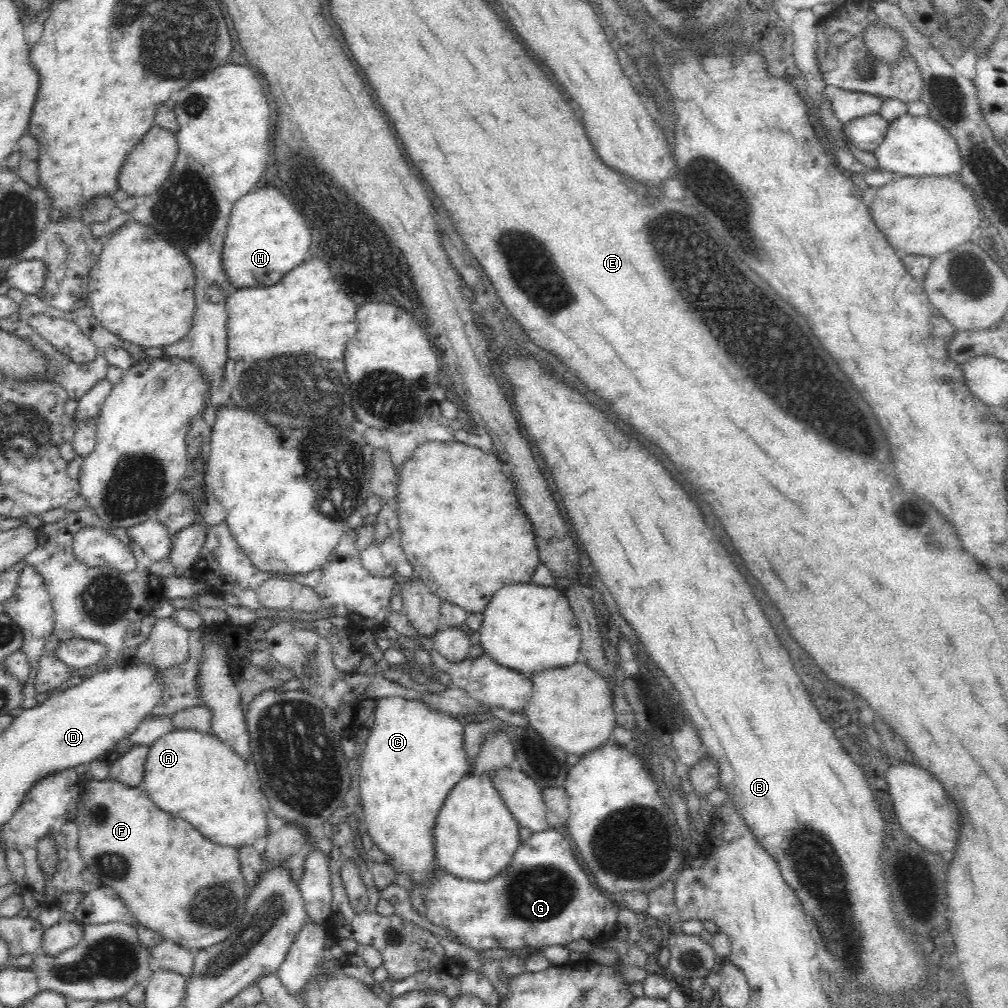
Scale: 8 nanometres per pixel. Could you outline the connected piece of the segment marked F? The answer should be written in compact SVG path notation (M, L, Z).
M105 779L104 781L88 780L84 784L84 796L80 800L82 804L78 804L78 827L79 827L79 848L86 865L90 867L93 872L102 882L107 883L124 901L127 910L134 916L134 919L142 926L160 934L163 938L168 938L178 946L189 950L190 952L197 952L199 950L220 944L226 940L238 927L241 926L241 921L245 912L245 900L248 890L246 879L241 871L241 863L239 862L238 850L236 847L218 844L206 838L200 831L198 831L192 824L188 823L182 818L172 818L170 814L163 812L160 808L154 805L150 800L148 794L142 787L129 788L119 782Z

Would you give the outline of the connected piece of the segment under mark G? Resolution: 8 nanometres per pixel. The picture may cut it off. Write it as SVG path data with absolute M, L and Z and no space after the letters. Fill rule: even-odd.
M555 828L533 832L525 840L512 864L492 880L476 882L448 874L440 870L425 888L425 899L420 899L422 891L418 887L411 894L411 902L417 913L428 917L434 925L442 925L455 932L466 942L466 946L479 951L517 950L522 946L532 946L532 950L542 946L566 947L580 938L598 941L614 937L619 901L613 899L598 886L593 886L588 874L576 862L574 848L570 840Z

